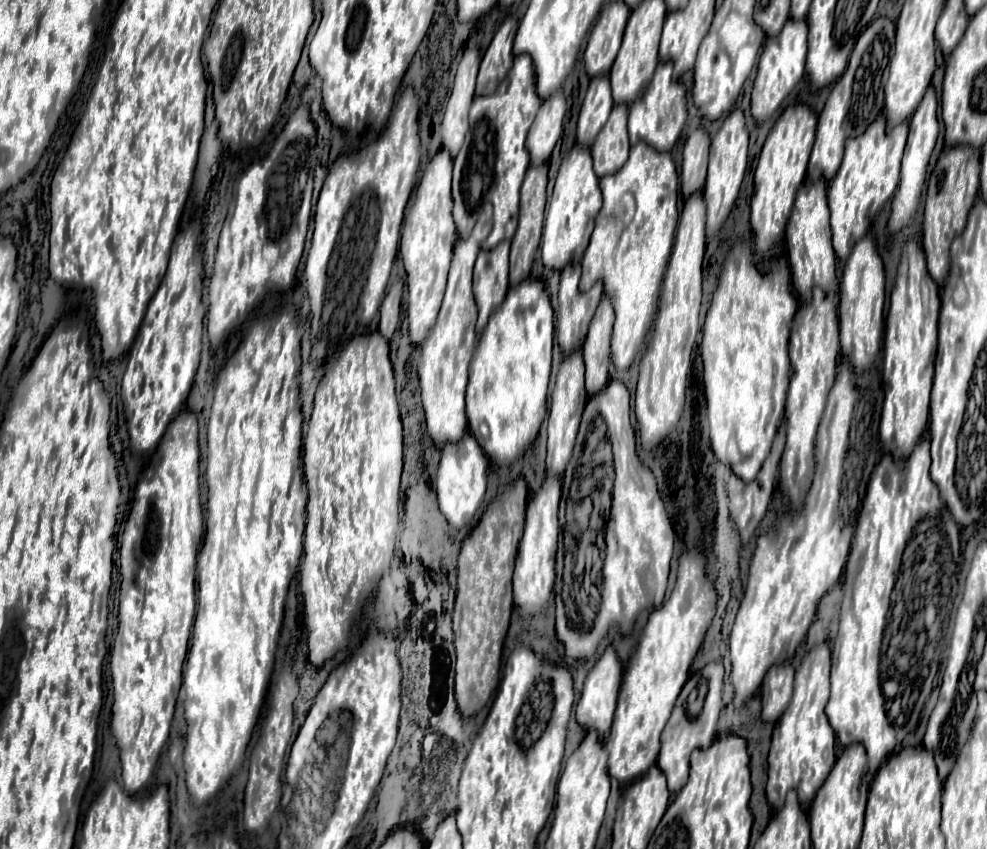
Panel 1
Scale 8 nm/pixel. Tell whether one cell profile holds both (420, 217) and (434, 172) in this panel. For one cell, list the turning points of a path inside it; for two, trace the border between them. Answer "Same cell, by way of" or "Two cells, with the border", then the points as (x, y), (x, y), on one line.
Same cell, by way of (426, 194)

